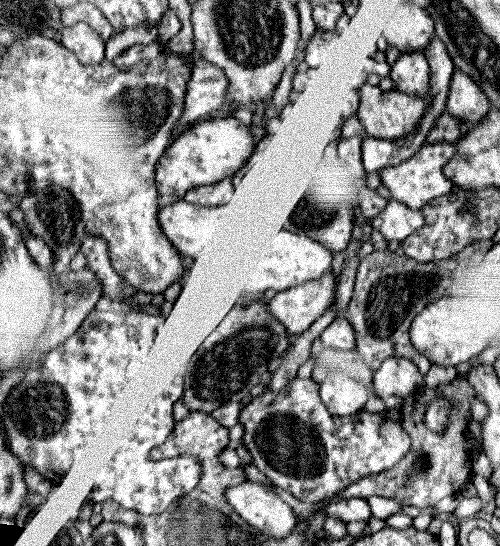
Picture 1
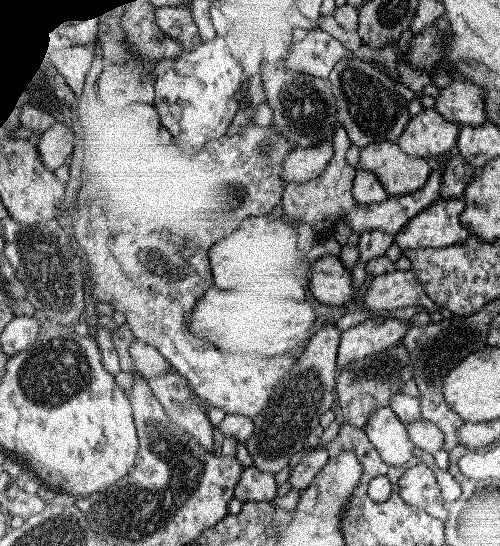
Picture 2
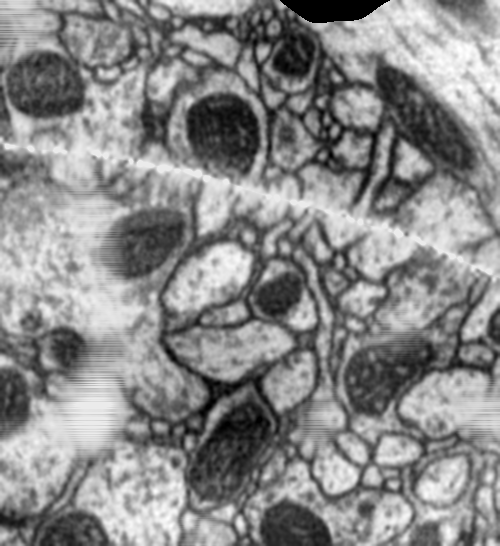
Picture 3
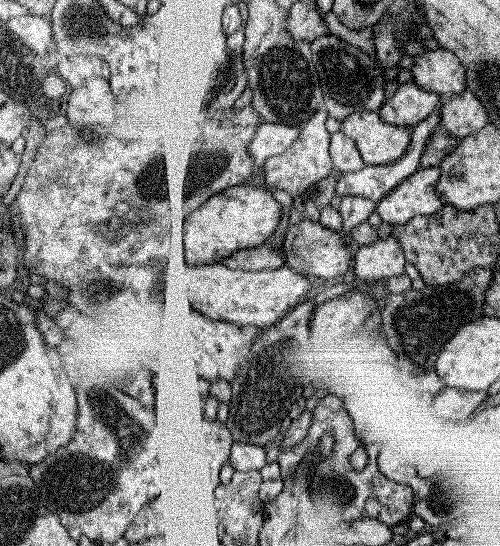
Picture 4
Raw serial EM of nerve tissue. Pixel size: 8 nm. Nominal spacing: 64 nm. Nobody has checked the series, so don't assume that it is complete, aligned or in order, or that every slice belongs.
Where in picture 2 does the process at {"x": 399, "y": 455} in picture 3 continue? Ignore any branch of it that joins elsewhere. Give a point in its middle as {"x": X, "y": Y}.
{"x": 473, "y": 436}

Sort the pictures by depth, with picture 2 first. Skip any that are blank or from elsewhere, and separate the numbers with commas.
2, 4, 3, 1

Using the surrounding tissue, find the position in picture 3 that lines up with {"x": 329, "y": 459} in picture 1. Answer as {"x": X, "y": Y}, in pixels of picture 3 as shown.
{"x": 331, "y": 540}

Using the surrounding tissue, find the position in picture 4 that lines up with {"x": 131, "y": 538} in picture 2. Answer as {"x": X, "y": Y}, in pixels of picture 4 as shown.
{"x": 82, "y": 507}

